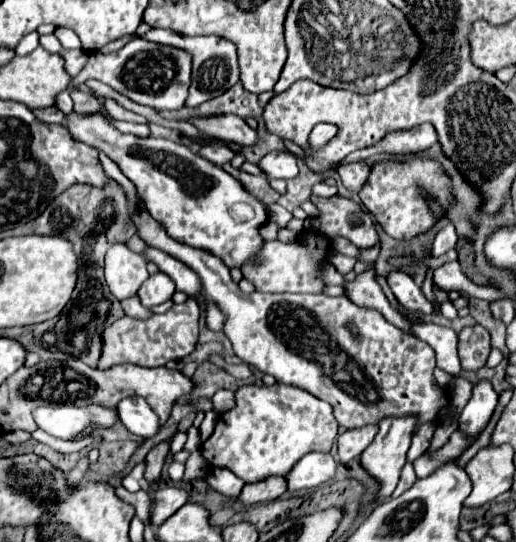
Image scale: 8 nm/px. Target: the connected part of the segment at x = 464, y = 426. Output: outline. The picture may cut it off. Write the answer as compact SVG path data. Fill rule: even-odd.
M490 380L476 382L474 390L472 390L472 398L460 414L460 426L458 428L470 436L482 432L482 428L492 418L496 404L498 404L498 394L496 394L492 382Z

